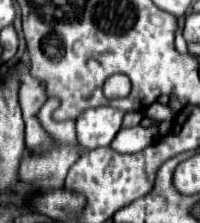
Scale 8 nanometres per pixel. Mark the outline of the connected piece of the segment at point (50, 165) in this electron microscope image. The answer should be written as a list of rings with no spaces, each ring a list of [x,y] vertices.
[[[48,99],[40,113],[38,113],[38,119],[40,119],[40,125],[44,127],[44,131],[52,137],[52,141],[56,143],[56,147],[52,147],[48,153],[42,153],[42,151],[32,151],[32,149],[24,149],[22,153],[22,159],[20,159],[20,181],[26,181],[26,183],[32,183],[34,185],[34,193],[38,191],[44,191],[44,189],[52,189],[52,187],[62,187],[64,185],[64,179],[66,179],[66,173],[70,169],[70,165],[76,163],[76,159],[80,157],[78,155],[78,143],[76,143],[76,127],[74,127],[74,121],[54,121],[52,119],[52,113],[58,109],[58,99]]]

